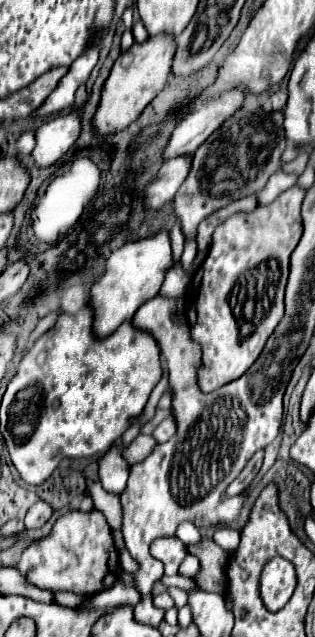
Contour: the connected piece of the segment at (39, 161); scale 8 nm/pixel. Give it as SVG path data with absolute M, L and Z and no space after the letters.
M84 104L74 106L72 112L54 116L54 120L42 124L36 130L36 148L32 152L36 166L52 166L58 162L68 148L80 136L80 122L82 122Z

